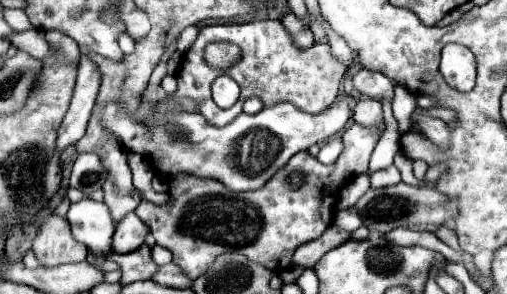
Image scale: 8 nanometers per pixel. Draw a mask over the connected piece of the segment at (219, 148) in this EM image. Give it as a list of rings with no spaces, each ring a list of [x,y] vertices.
[[[141,94],[139,104],[135,110],[127,112],[127,104],[121,100],[111,100],[105,104],[103,108],[103,116],[101,116],[101,124],[107,132],[115,134],[121,138],[121,142],[125,144],[127,150],[133,148],[133,152],[141,152],[143,156],[149,158],[151,154],[151,164],[155,168],[155,172],[159,172],[161,176],[167,174],[169,178],[175,178],[177,174],[193,174],[199,178],[211,178],[217,180],[221,184],[225,184],[229,190],[233,192],[243,192],[243,190],[257,190],[261,186],[265,186],[265,182],[297,152],[307,150],[309,146],[323,142],[335,134],[339,134],[345,124],[349,122],[349,118],[353,116],[353,112],[349,110],[345,100],[333,102],[325,112],[321,114],[307,114],[301,112],[297,106],[293,106],[291,102],[279,102],[275,106],[265,106],[259,114],[245,114],[241,112],[233,122],[229,122],[223,128],[211,126],[201,114],[191,114],[191,112],[157,112],[157,104],[159,102],[149,102],[145,98],[145,94]]]

